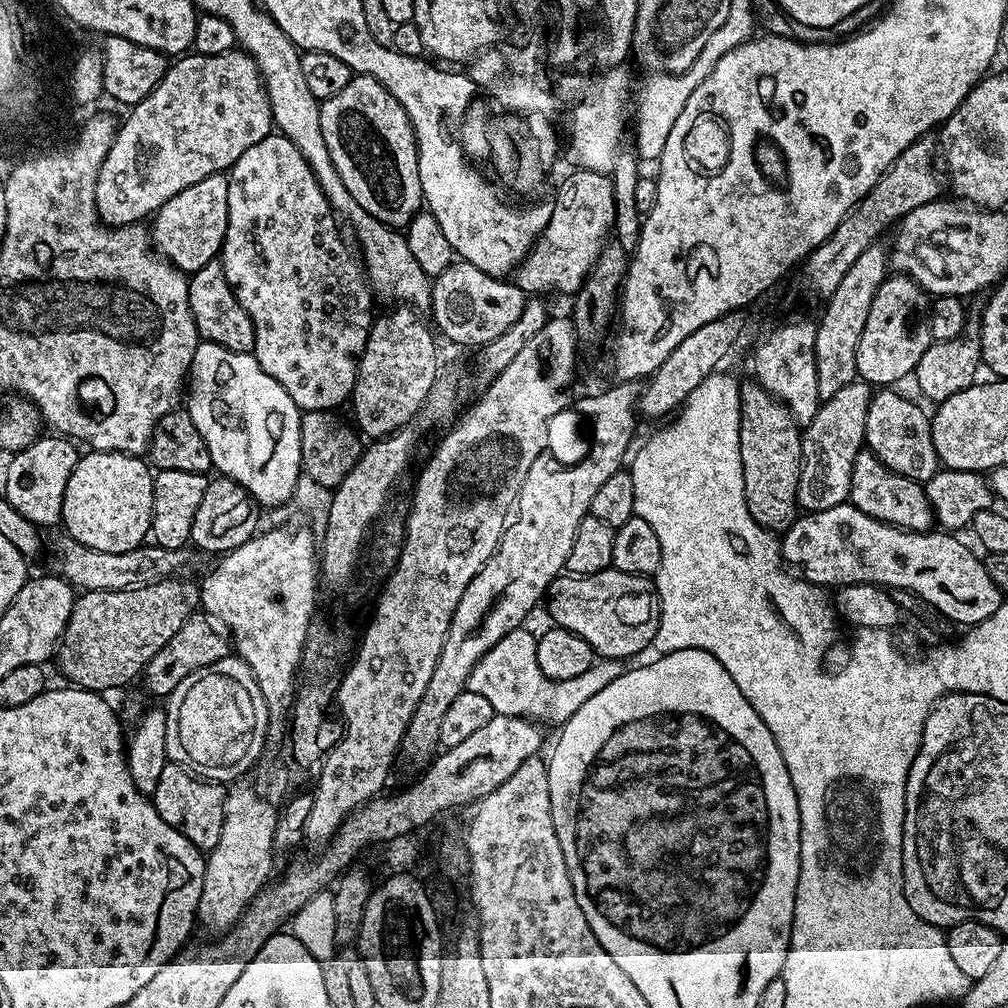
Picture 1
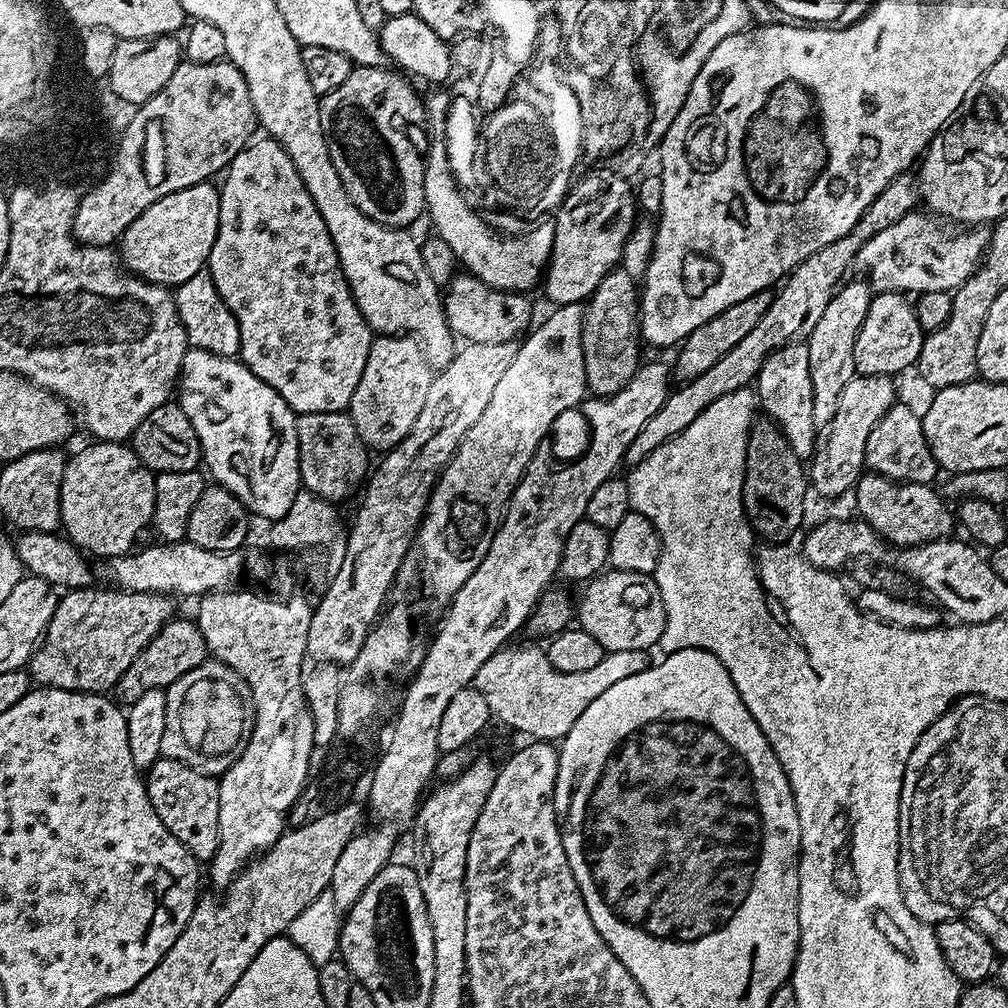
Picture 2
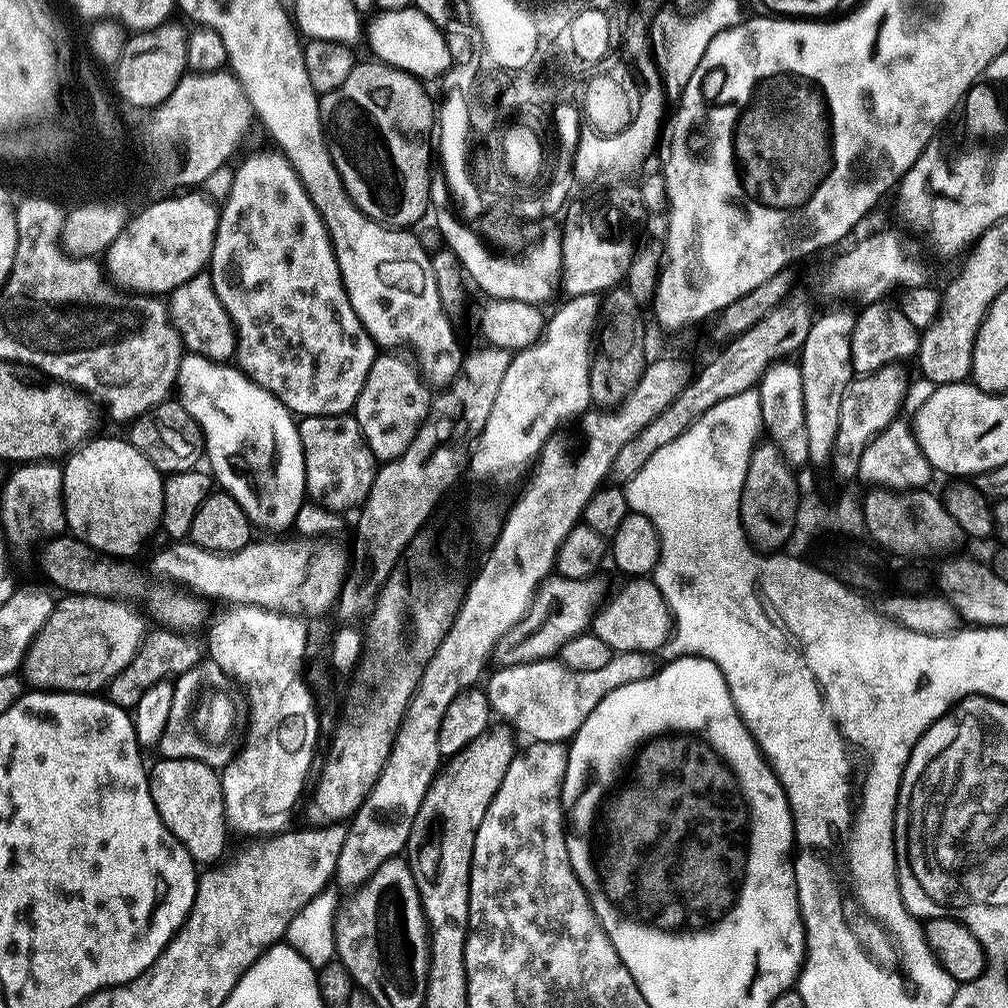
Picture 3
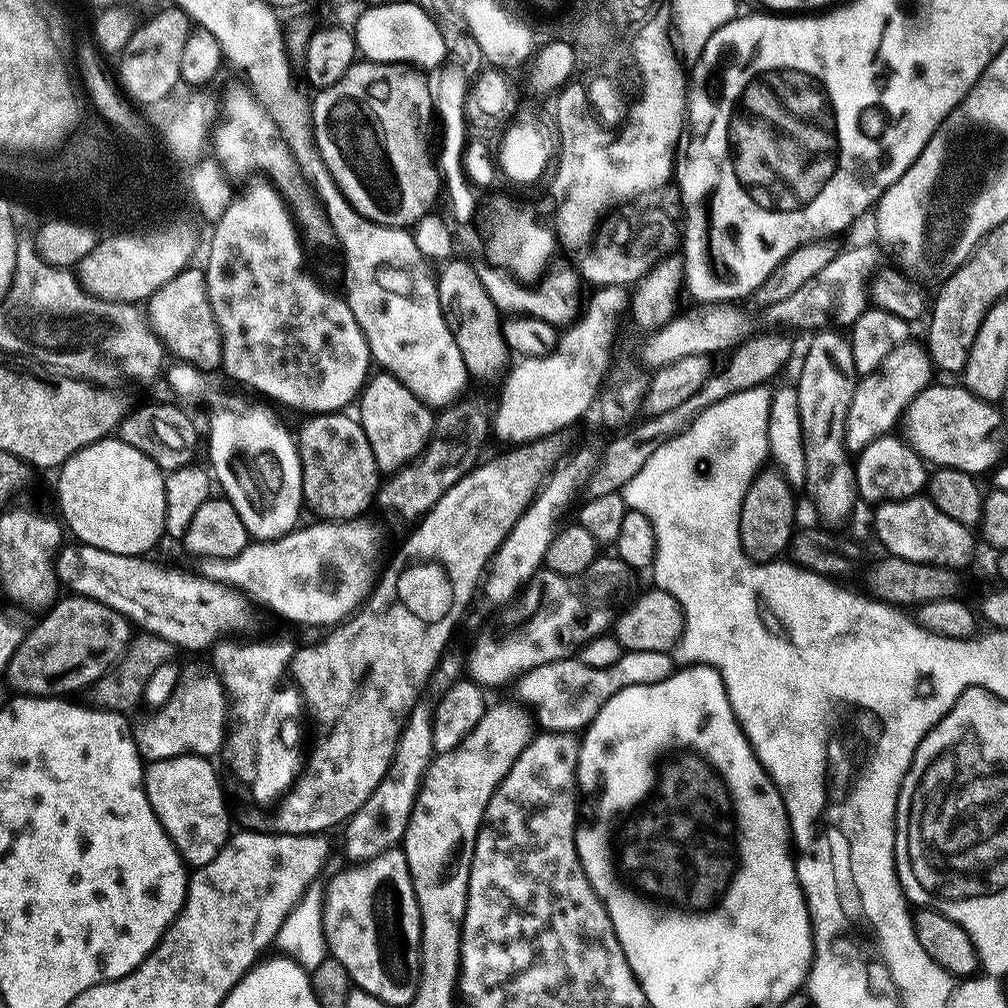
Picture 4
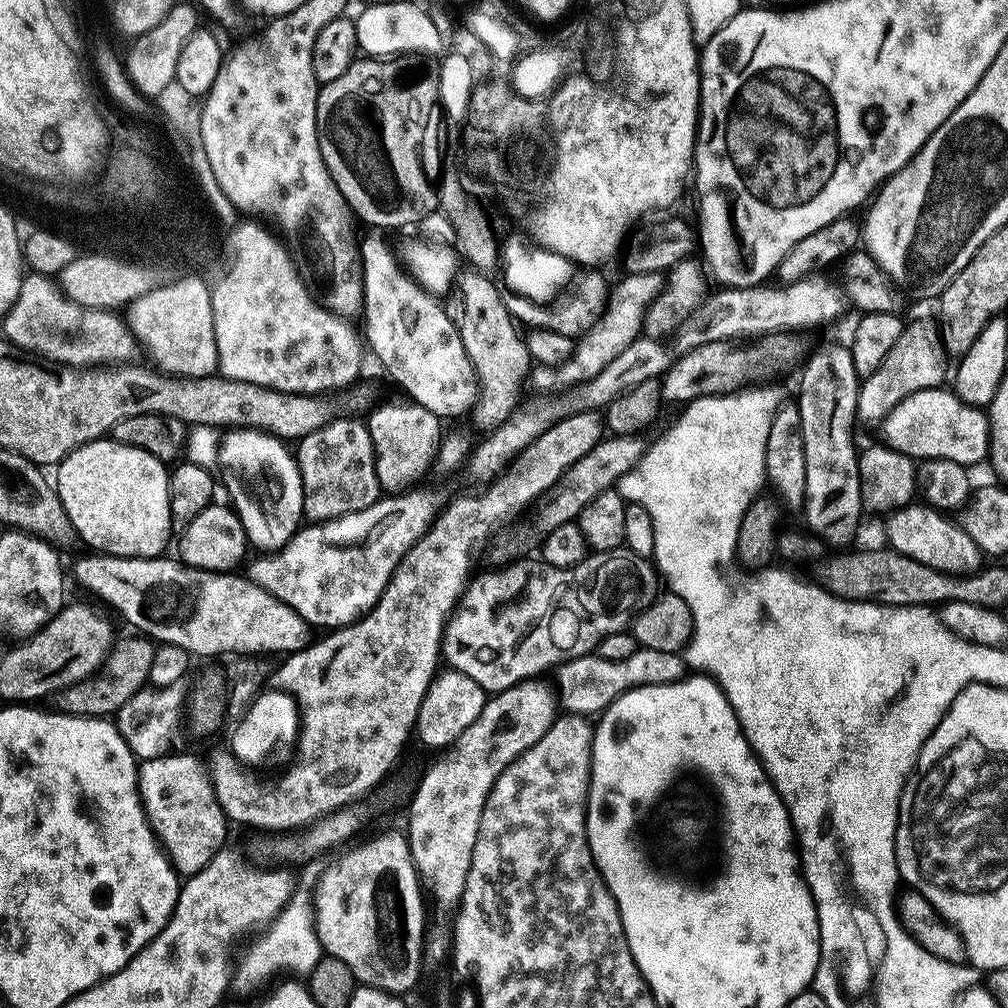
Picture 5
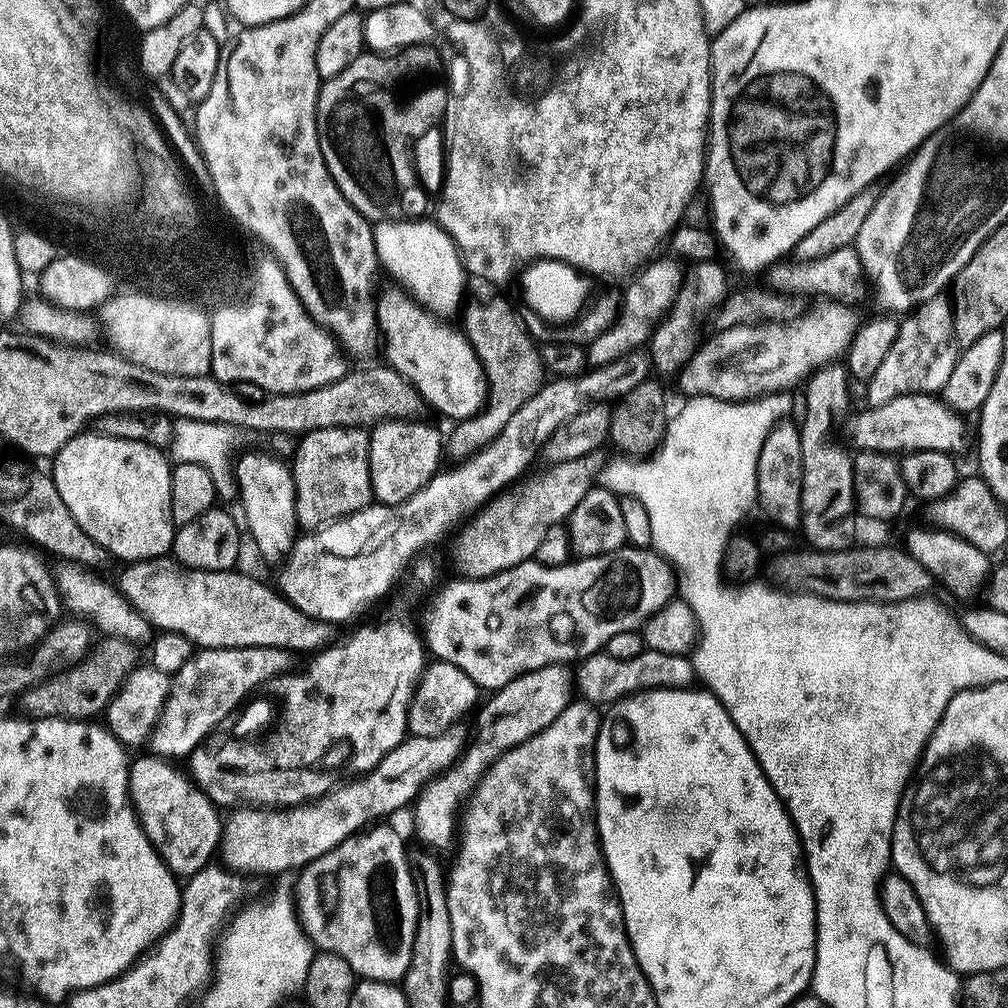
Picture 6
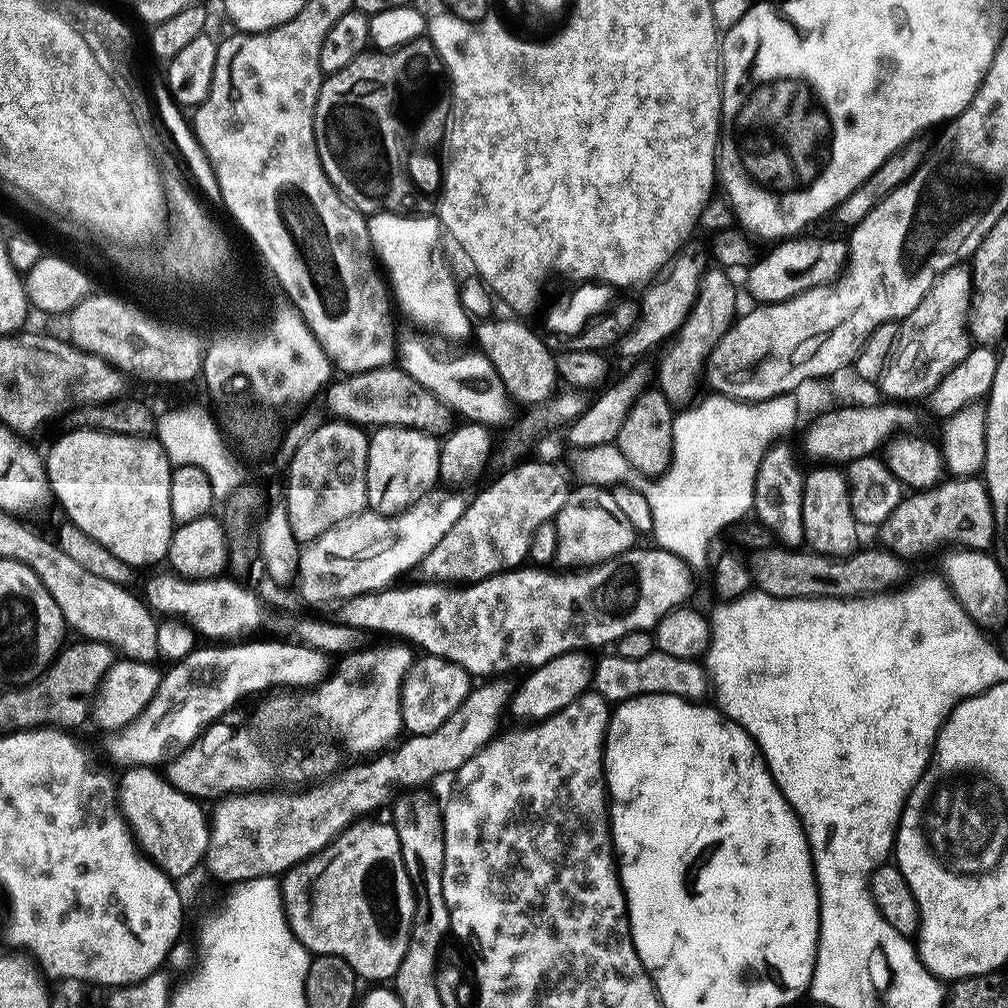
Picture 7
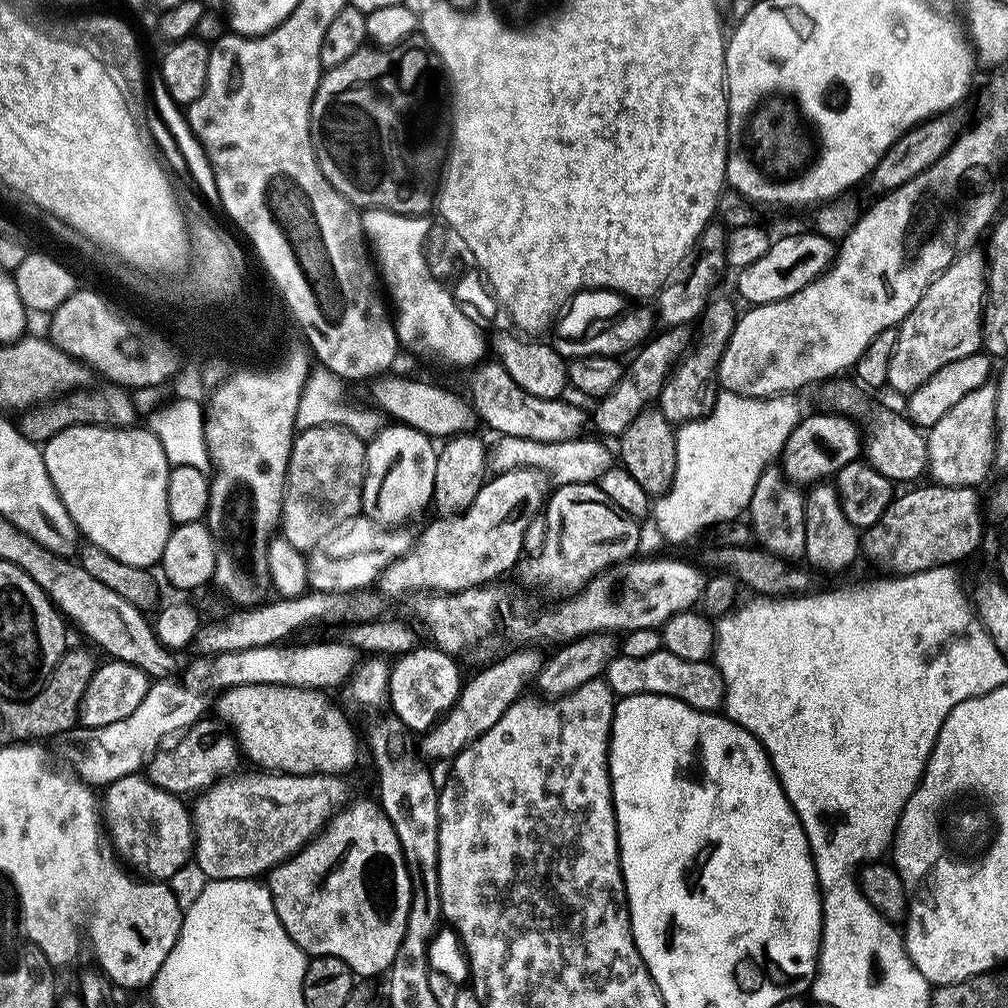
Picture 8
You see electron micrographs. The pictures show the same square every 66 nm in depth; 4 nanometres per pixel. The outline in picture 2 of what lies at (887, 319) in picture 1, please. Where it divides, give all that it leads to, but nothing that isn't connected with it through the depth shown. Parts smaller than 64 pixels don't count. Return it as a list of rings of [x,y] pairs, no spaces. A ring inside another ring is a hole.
[[[882,292],[873,295],[870,306],[866,310],[866,318],[862,322],[862,330],[858,330],[858,342],[854,342],[854,362],[856,371],[861,376],[890,376],[896,372],[904,372],[920,359],[920,351],[924,345],[926,332],[920,327],[913,305],[908,304],[909,297],[898,292]]]

